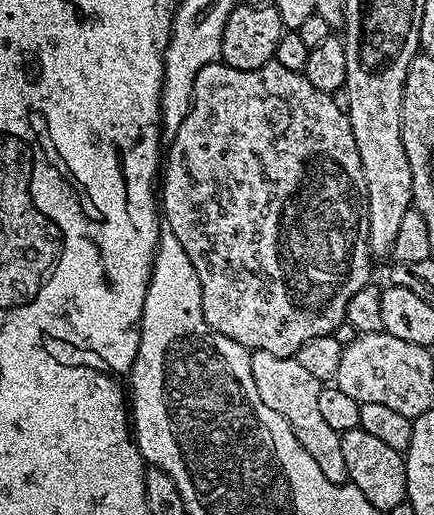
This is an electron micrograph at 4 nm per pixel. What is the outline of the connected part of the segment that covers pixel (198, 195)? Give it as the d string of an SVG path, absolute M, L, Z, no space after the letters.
M214 62L199 70L187 118L183 118L179 130L167 144L163 175L159 180L159 208L167 231L179 238L187 258L191 258L191 266L195 266L203 298L203 318L216 332L253 352L293 358L304 344L311 342L311 338L334 335L338 331L336 328L346 323L351 298L371 280L369 211L363 166L359 162L359 150L355 146L355 134L351 134L349 117L344 107L333 100L336 99L330 93L315 90L302 73L287 70L287 66L275 62L255 70L235 70L224 62Z

